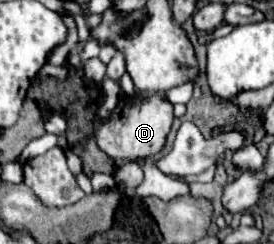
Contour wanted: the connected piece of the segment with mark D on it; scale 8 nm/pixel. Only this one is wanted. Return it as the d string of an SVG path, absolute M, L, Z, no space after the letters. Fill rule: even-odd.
M161 94L145 96L145 100L141 104L131 104L127 98L123 98L115 106L115 110L107 118L107 122L95 132L95 142L115 162L145 160L145 158L155 156L165 146L173 118L175 118L173 106L167 100L163 100Z

